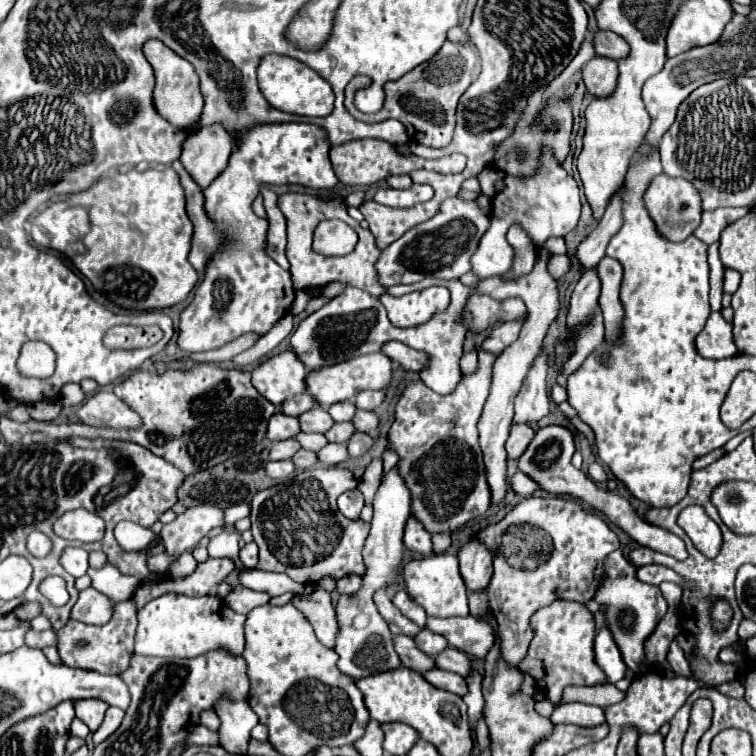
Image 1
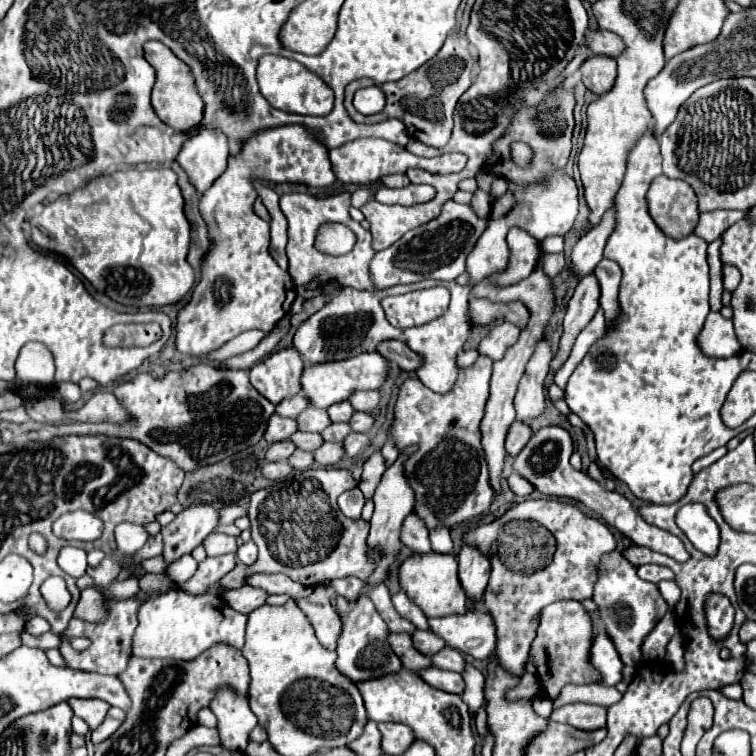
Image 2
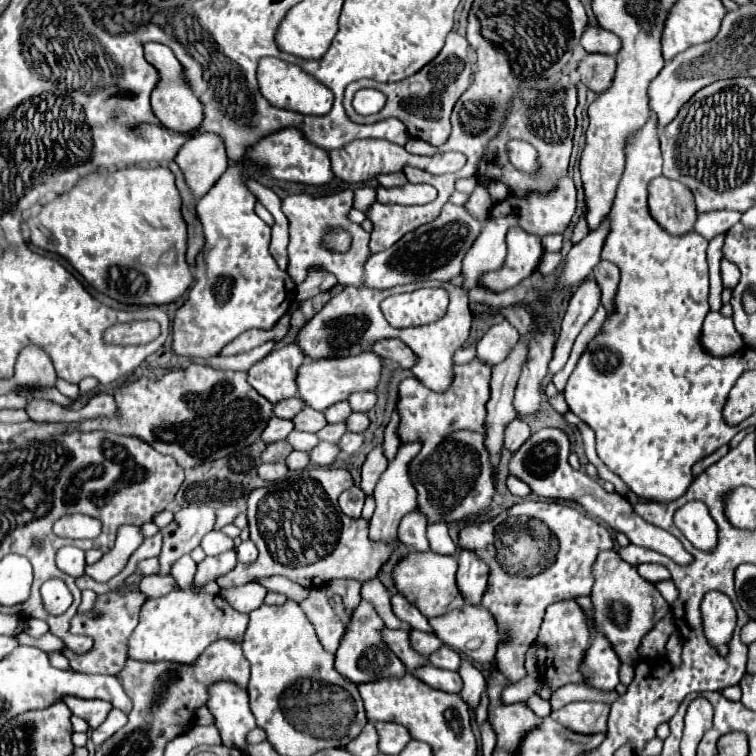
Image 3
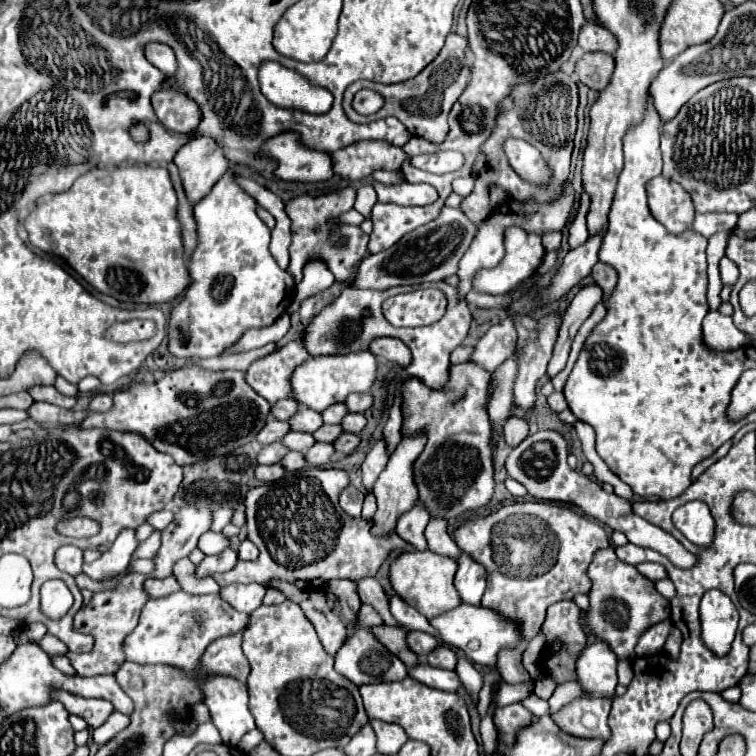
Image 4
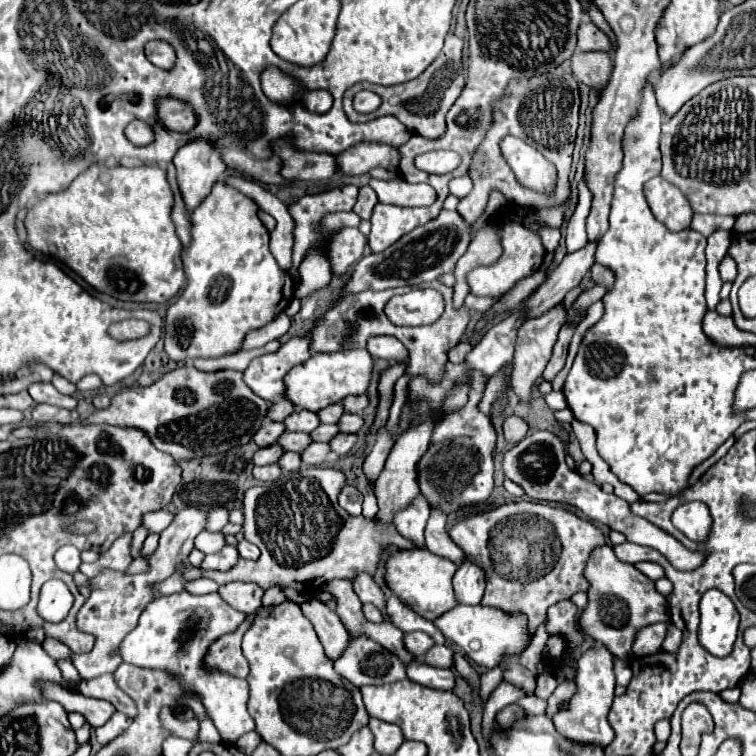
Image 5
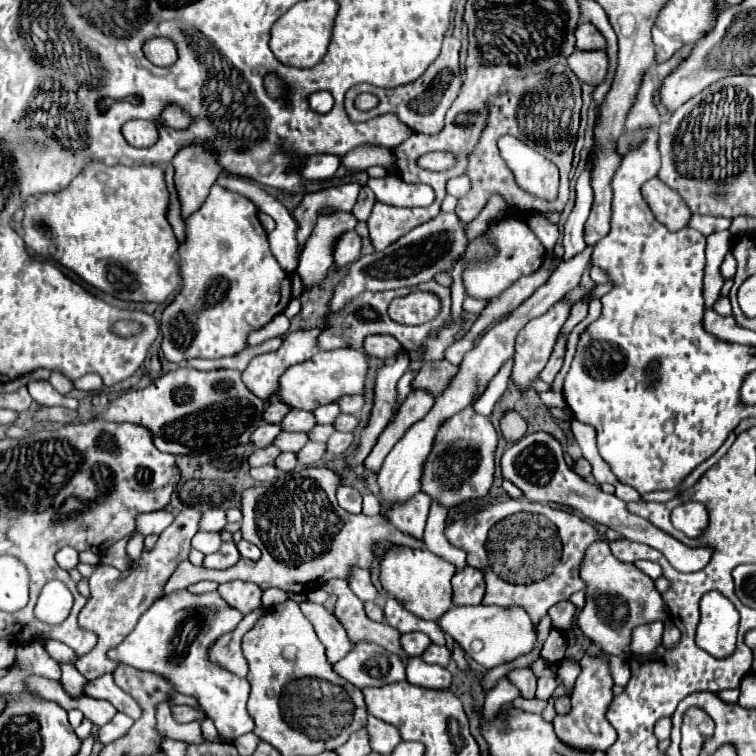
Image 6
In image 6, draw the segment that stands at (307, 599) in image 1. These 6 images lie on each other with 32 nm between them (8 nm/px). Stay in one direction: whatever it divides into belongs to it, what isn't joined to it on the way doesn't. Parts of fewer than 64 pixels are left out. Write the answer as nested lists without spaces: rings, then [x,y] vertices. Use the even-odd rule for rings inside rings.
[[[302,602],[300,608],[302,608],[302,614],[314,626],[320,642],[326,646],[328,662],[334,666],[338,660],[342,660],[352,650],[352,642],[348,640],[342,624],[324,606]]]

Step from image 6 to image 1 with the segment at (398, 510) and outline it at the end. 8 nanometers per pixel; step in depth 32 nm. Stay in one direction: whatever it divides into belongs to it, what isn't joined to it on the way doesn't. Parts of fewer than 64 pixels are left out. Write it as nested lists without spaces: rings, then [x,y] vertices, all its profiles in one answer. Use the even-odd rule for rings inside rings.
[[[410,516],[408,524],[404,526],[404,546],[412,552],[418,552],[422,556],[432,552],[432,542],[430,542],[430,534],[426,532],[424,526],[420,526],[420,522]]]

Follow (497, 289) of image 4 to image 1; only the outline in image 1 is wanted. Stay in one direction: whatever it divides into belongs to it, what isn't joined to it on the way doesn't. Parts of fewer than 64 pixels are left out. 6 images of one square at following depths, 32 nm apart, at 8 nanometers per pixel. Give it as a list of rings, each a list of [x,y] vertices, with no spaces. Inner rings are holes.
[[[516,224],[508,230],[508,242],[516,252],[516,260],[504,274],[504,280],[508,280],[508,276],[526,276],[532,270],[532,264],[536,264],[536,244],[532,244],[528,240],[528,234]]]

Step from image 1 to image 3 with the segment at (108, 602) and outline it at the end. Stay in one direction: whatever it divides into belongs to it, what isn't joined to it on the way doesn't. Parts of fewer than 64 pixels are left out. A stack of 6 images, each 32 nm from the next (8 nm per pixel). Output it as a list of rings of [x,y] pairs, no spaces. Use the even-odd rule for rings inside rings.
[[[83,590],[81,604],[78,607],[77,613],[91,615],[94,609],[96,596],[97,594],[92,590]]]

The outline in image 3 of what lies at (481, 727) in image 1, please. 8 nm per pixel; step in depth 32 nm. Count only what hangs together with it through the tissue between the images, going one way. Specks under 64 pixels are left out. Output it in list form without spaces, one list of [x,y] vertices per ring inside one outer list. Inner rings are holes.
[[[485,688],[485,690],[481,695],[480,704],[475,709],[476,721],[479,726],[481,726],[484,720],[486,720],[488,717],[488,705],[489,705],[489,698],[487,695],[487,690]]]

